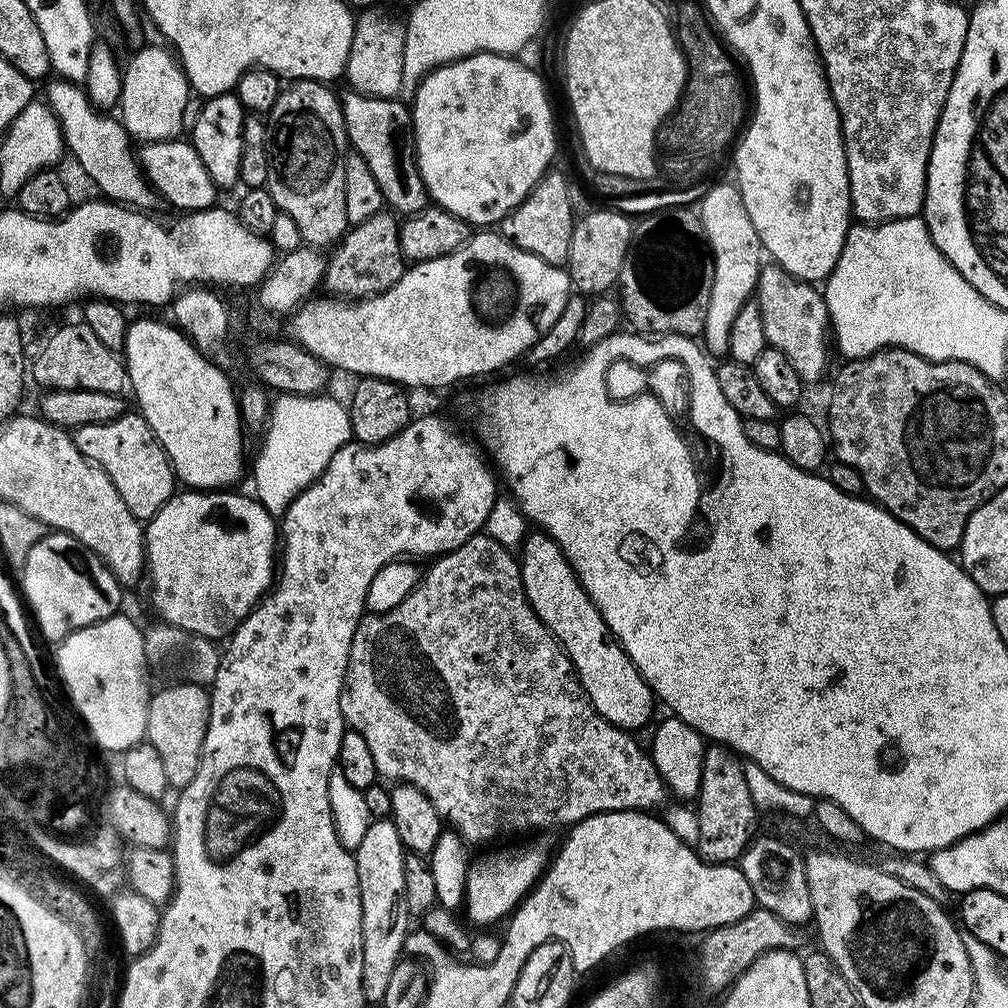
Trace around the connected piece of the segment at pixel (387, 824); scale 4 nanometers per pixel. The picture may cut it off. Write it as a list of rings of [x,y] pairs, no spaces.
[[[373,819],[360,843],[355,845],[354,855],[362,906],[362,990],[369,1005],[379,1005],[397,964],[401,963],[410,931],[403,877],[406,849],[391,819]]]

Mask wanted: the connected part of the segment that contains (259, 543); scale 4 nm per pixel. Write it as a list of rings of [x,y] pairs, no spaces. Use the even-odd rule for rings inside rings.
[[[180,490],[167,500],[147,521],[144,530],[144,558],[146,561],[146,580],[152,583],[152,604],[161,621],[178,627],[185,634],[193,632],[196,636],[205,636],[205,641],[219,642],[218,640],[231,637],[236,627],[243,622],[253,608],[268,595],[274,584],[274,577],[278,572],[278,520],[260,504],[255,495],[243,496],[237,490]]]

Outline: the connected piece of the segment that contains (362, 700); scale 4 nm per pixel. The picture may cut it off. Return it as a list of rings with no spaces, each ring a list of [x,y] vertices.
[[[477,534],[471,536],[461,548],[445,552],[429,564],[432,565],[428,572],[426,568],[420,583],[400,605],[389,612],[369,615],[366,620],[368,632],[361,631],[352,639],[350,671],[344,678],[340,709],[345,725],[366,738],[377,773],[383,779],[385,776],[390,780],[388,782],[412,784],[424,792],[443,823],[451,826],[456,835],[463,838],[469,846],[488,844],[507,832],[528,832],[531,828],[552,828],[555,824],[571,826],[603,812],[656,810],[666,797],[666,789],[651,755],[645,749],[644,752],[640,749],[640,744],[632,737],[635,735],[631,731],[615,728],[609,720],[597,714],[594,705],[588,703],[588,695],[580,685],[580,679],[576,677],[576,671],[572,669],[564,647],[540,621],[538,614],[534,614],[526,598],[519,559],[494,538]]]

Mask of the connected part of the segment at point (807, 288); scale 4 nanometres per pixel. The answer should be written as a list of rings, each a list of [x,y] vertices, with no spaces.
[[[768,262],[760,269],[754,300],[762,310],[762,326],[769,345],[786,356],[804,386],[818,383],[828,368],[828,344],[824,339],[830,336],[828,307],[821,289],[807,280],[796,279],[779,264]]]

